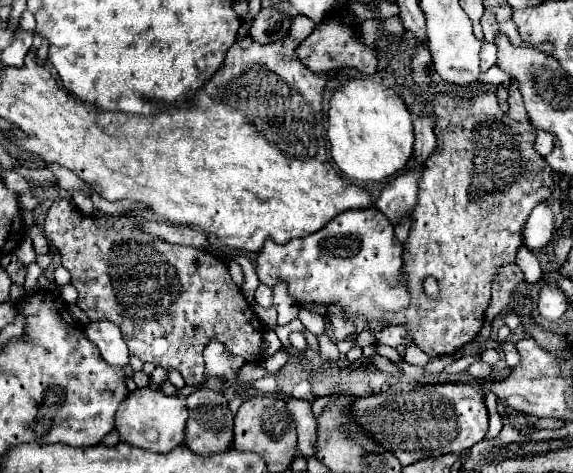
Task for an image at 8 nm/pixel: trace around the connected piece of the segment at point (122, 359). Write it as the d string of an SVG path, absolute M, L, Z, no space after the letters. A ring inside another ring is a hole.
M100 320L100 322L88 322L84 326L84 332L92 344L98 346L102 358L108 364L114 366L126 366L128 364L128 346L120 334L120 328L112 322Z

